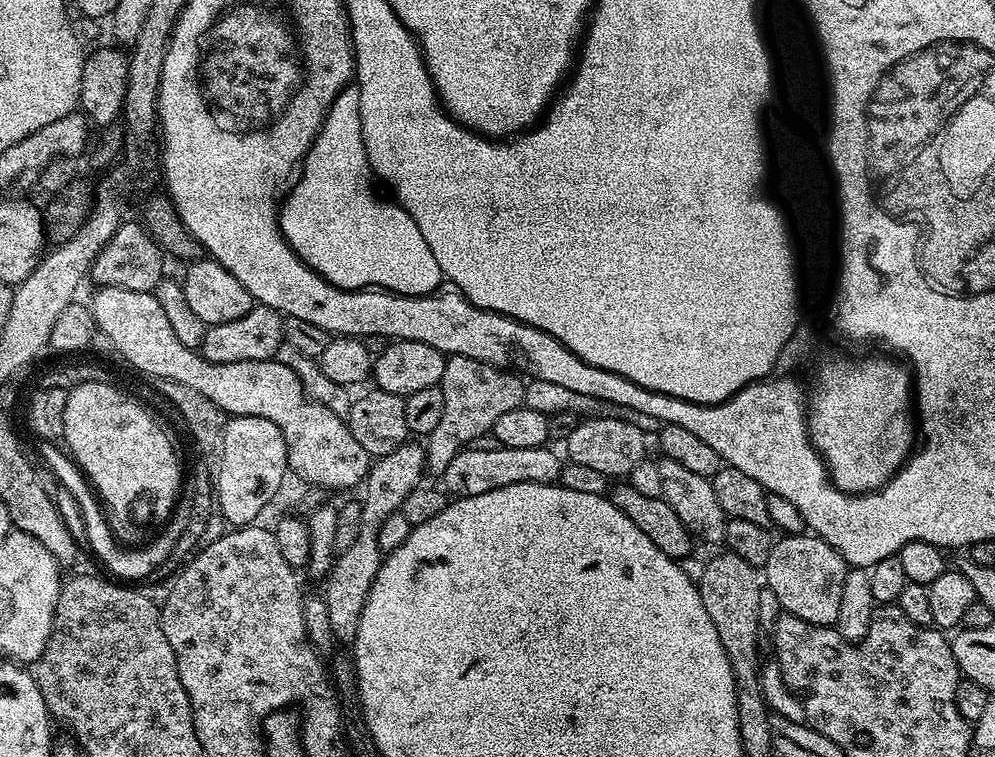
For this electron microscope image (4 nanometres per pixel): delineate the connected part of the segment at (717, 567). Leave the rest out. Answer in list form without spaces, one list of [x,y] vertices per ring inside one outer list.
[[[722,552],[712,559],[704,568],[701,576],[698,576],[698,587],[702,606],[706,609],[706,614],[714,623],[714,628],[722,641],[727,657],[730,658],[731,672],[735,678],[735,696],[748,696],[750,692],[761,690],[760,669],[762,660],[758,658],[758,622],[761,623],[760,614],[760,593],[762,584],[757,572],[745,559],[738,558],[729,552]]]

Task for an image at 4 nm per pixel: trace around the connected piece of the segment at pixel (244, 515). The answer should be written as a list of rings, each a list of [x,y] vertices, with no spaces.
[[[234,416],[231,417],[226,426],[226,442],[222,446],[222,462],[220,467],[214,476],[214,500],[218,505],[218,512],[221,512],[226,519],[229,520],[229,525],[232,526],[248,526],[253,522],[259,521],[256,520],[260,516],[260,511],[264,512],[267,509],[269,502],[274,498],[274,494],[282,486],[284,480],[289,475],[290,469],[288,466],[288,455],[286,454],[286,442],[284,441],[284,435],[282,430],[278,426],[274,426],[274,422],[270,422],[266,418],[261,416]]]

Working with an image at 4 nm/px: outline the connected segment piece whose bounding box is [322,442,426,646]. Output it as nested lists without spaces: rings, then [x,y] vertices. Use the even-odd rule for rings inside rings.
[[[405,442],[390,450],[385,456],[379,457],[369,467],[368,475],[363,481],[364,500],[360,504],[362,510],[362,526],[358,534],[358,542],[354,546],[343,549],[337,555],[335,564],[323,581],[322,595],[330,616],[330,630],[335,639],[344,646],[351,645],[358,634],[360,612],[364,609],[364,601],[368,599],[368,591],[372,580],[382,563],[382,553],[378,542],[380,527],[390,518],[390,514],[400,511],[402,502],[410,490],[421,487],[420,480],[426,476],[426,448],[420,442]],[[416,443],[416,444],[412,444]]]

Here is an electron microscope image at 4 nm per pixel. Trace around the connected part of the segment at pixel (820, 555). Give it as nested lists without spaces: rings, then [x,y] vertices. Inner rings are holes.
[[[801,534],[799,536],[784,536],[773,543],[770,558],[762,569],[763,579],[766,581],[767,591],[773,592],[781,609],[789,616],[797,616],[811,624],[835,625],[838,609],[842,602],[842,585],[846,582],[846,574],[850,565],[830,546],[822,537],[815,534]]]

